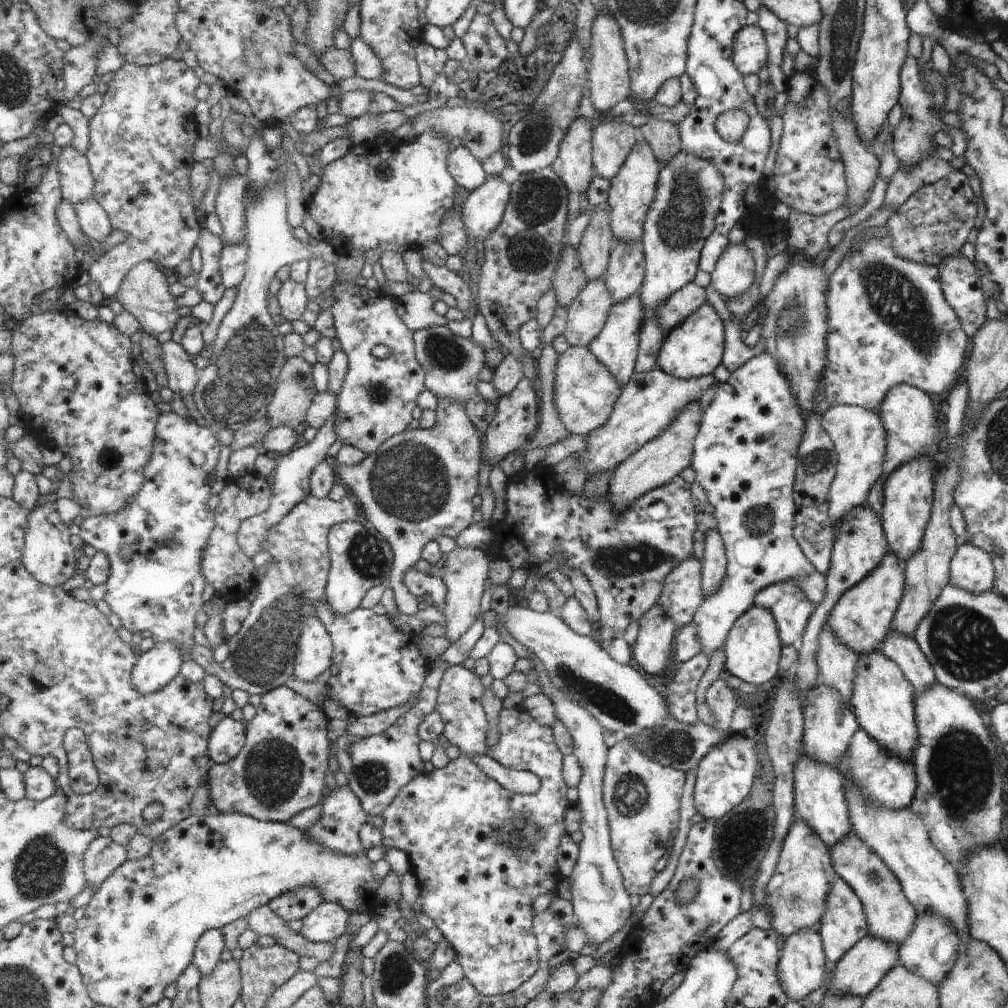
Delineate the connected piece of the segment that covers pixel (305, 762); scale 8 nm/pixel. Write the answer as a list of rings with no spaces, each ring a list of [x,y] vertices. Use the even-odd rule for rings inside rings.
[[[284,685],[262,697],[257,715],[247,725],[247,745],[240,756],[228,764],[215,763],[209,774],[207,786],[210,798],[220,812],[244,813],[264,821],[288,822],[303,810],[322,803],[328,795],[326,772],[330,771],[333,743],[328,738],[330,719],[322,705]]]

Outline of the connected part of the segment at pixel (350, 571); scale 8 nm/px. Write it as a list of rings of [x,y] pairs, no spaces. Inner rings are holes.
[[[346,521],[332,529],[329,538],[331,546],[331,578],[327,590],[328,602],[336,614],[352,614],[362,606],[362,600],[375,586],[388,586],[395,568],[395,551],[379,531],[372,534],[364,524]]]

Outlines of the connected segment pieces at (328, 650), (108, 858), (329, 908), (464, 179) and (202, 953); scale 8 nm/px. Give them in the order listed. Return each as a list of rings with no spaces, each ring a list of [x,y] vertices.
[[[319,616],[304,620],[295,677],[302,682],[316,682],[334,666],[335,642],[331,631]]]
[[[111,836],[98,837],[84,856],[86,886],[94,887],[96,893],[112,876],[129,861],[129,848],[118,844]]]
[[[324,903],[304,918],[302,934],[312,942],[332,942],[348,932],[352,913],[342,904]]]
[[[460,145],[448,158],[448,166],[451,166],[452,174],[455,175],[459,186],[467,190],[475,191],[486,184],[488,172],[478,160],[476,154],[472,154],[470,148]]]
[[[212,929],[204,932],[194,954],[194,962],[200,968],[203,976],[210,976],[216,972],[216,968],[222,964],[222,954],[226,952],[226,932],[222,929]]]

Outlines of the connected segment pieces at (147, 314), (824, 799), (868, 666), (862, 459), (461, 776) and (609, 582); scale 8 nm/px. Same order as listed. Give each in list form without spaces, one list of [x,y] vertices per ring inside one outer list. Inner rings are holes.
[[[141,262],[128,274],[127,280],[123,282],[123,288],[120,289],[116,298],[124,310],[132,313],[142,324],[142,329],[152,331],[162,343],[172,340],[172,332],[181,320],[179,296],[172,292],[172,286],[168,282],[169,275],[169,272],[155,262]]]
[[[805,753],[800,754],[794,762],[793,773],[794,802],[798,817],[802,818],[829,848],[844,840],[852,832],[852,824],[844,794],[844,781],[840,773],[832,766],[812,760]]]
[[[868,650],[868,654],[858,655],[850,704],[859,728],[864,729],[868,736],[876,740],[894,758],[904,758],[912,762],[912,754],[918,740],[914,696],[912,684],[881,650]]]
[[[854,405],[831,406],[822,414],[820,422],[837,452],[836,476],[828,492],[828,518],[830,524],[836,526],[836,522],[852,508],[867,506],[868,492],[884,468],[887,434],[877,411]]]
[[[453,664],[448,672],[444,672],[437,710],[446,720],[445,737],[458,746],[461,754],[446,768],[420,774],[405,786],[383,814],[386,822],[382,832],[388,849],[397,848],[410,854],[420,890],[427,898],[423,912],[435,921],[437,928],[451,943],[467,978],[482,994],[502,996],[515,993],[542,969],[532,906],[542,894],[552,900],[559,898],[558,890],[565,879],[560,872],[558,852],[568,832],[564,814],[573,804],[568,798],[571,786],[564,776],[567,756],[560,750],[554,730],[542,726],[525,706],[504,709],[498,725],[499,743],[492,748],[488,744],[492,724],[482,706],[484,691],[477,672],[463,664]],[[478,754],[490,755],[494,762],[517,771],[535,772],[542,778],[542,790],[529,795],[504,788],[476,764],[474,756]]]
[[[539,464],[538,466],[532,468],[531,470],[524,469],[522,472],[510,477],[510,484],[508,484],[508,510],[506,516],[506,522],[502,523],[491,523],[491,528],[493,531],[493,542],[490,546],[489,553],[491,553],[491,557],[501,557],[503,556],[506,560],[510,560],[510,564],[514,566],[514,570],[516,568],[532,568],[541,566],[542,563],[548,562],[552,556],[554,556],[555,552],[563,552],[566,556],[566,561],[562,569],[566,574],[574,574],[576,569],[580,570],[584,576],[588,576],[588,580],[593,584],[597,596],[598,602],[600,602],[600,610],[602,614],[601,620],[601,637],[602,637],[602,646],[616,658],[620,664],[624,664],[624,666],[630,666],[630,662],[634,660],[635,652],[632,652],[632,648],[630,648],[630,643],[627,639],[627,632],[630,628],[630,625],[634,625],[638,623],[639,620],[647,613],[652,610],[658,604],[659,593],[662,592],[664,588],[664,584],[666,584],[667,578],[672,574],[672,571],[676,570],[680,566],[680,564],[684,564],[684,562],[688,561],[688,558],[694,555],[694,542],[696,542],[696,532],[698,532],[698,506],[700,503],[697,501],[694,494],[692,494],[692,490],[690,490],[690,483],[688,480],[684,478],[684,476],[677,476],[669,482],[666,486],[660,486],[660,488],[656,488],[656,490],[652,490],[652,492],[648,492],[648,494],[644,494],[642,498],[628,512],[624,512],[624,514],[620,514],[620,512],[616,512],[614,510],[614,504],[612,504],[612,500],[610,500],[610,494],[608,493],[608,498],[604,498],[602,502],[598,502],[598,500],[592,500],[592,498],[588,498],[588,494],[574,494],[572,490],[568,490],[568,488],[564,488],[564,484],[560,484],[558,480],[556,480],[556,476],[553,474],[553,469],[548,470],[548,466],[544,466]],[[656,500],[665,501],[667,506],[669,507],[670,514],[668,517],[663,520],[654,520],[650,514],[648,514],[648,506],[651,506],[655,503]]]

